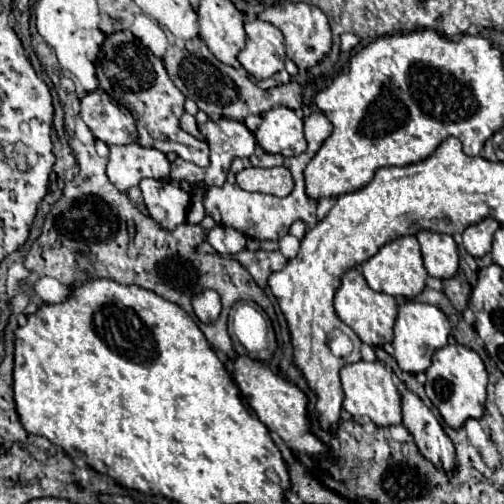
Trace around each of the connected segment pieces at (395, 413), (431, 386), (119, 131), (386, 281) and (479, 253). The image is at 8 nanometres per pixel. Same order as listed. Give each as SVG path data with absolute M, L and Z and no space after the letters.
M354 362L340 370L342 388L344 388L344 402L342 408L358 422L358 424L376 424L376 426L394 426L402 424L402 408L400 408L400 394L394 386L390 368L382 362Z
M448 344L446 348L434 352L432 366L426 370L426 396L440 410L442 420L450 428L458 430L464 426L468 418L478 420L484 416L486 386L488 386L486 368L482 358L474 350L462 344Z
M102 88L88 92L80 104L80 118L96 140L102 140L108 146L136 142L136 122L132 114L122 112L122 108L116 106L106 92L102 92Z
M402 236L384 244L378 250L378 254L374 254L370 260L362 264L362 274L374 292L384 292L390 296L404 296L404 298L418 296L424 290L426 278L428 278L428 272L422 264L420 244L416 236Z
M484 218L482 222L468 226L462 232L462 246L464 246L464 250L470 256L474 256L474 258L482 258L484 254L490 252L492 236L494 236L494 232L498 228L500 228L500 224L496 220L492 220L492 218Z

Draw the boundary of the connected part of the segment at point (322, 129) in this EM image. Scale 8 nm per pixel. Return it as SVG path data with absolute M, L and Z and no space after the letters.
M314 112L310 116L304 118L304 132L306 132L306 140L308 140L308 148L304 154L300 156L290 156L290 158L284 158L284 156L278 156L278 154L266 154L262 152L260 156L252 156L250 158L250 166L260 166L260 168L274 168L274 166L286 166L290 172L292 172L292 178L294 178L294 190L286 196L286 198L278 198L278 196L272 196L272 194L260 194L260 192L246 192L242 190L238 184L236 184L236 174L240 170L244 170L248 164L244 160L234 160L232 162L232 168L228 172L228 180L222 188L210 188L206 184L194 184L194 186L200 186L200 188L206 188L206 196L204 196L204 208L206 208L206 214L212 216L212 220L216 224L222 224L222 226L230 226L238 232L242 232L244 236L252 236L252 238L258 238L258 240L280 240L288 234L290 226L296 222L296 220L302 220L306 224L306 230L314 228L316 226L316 202L310 200L306 196L306 188L304 188L304 168L306 164L314 158L314 154L318 152L318 148L322 146L322 142L330 136L332 132L332 124L326 120L326 116L322 112Z

